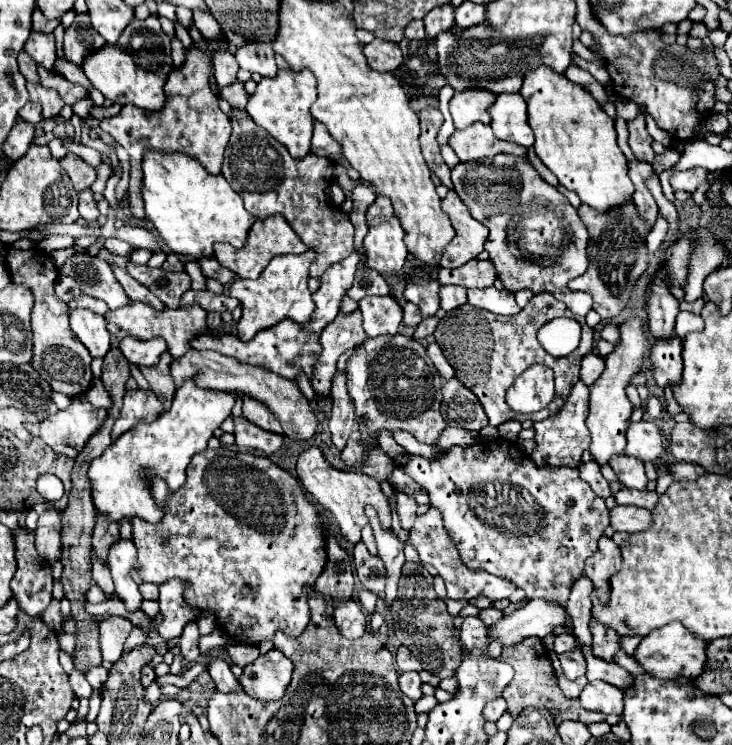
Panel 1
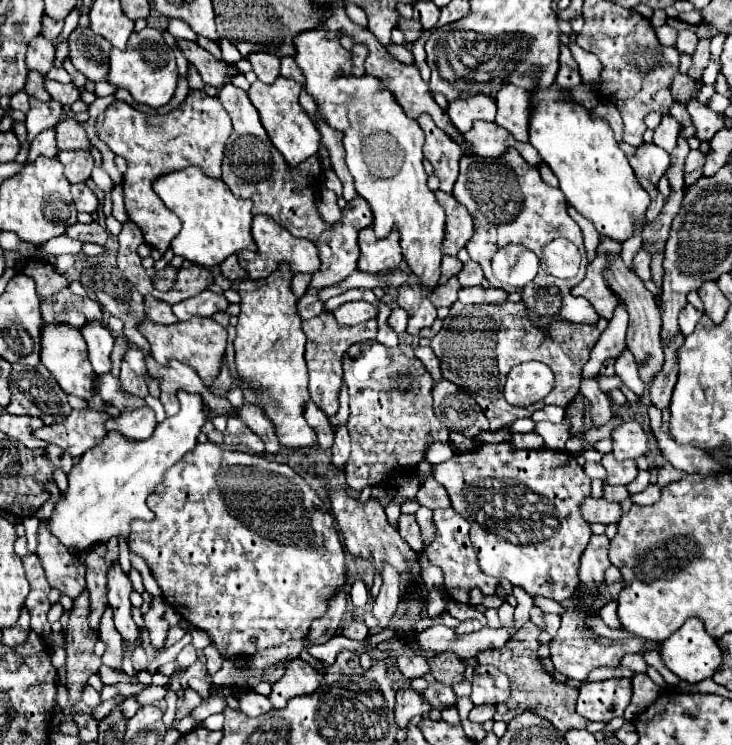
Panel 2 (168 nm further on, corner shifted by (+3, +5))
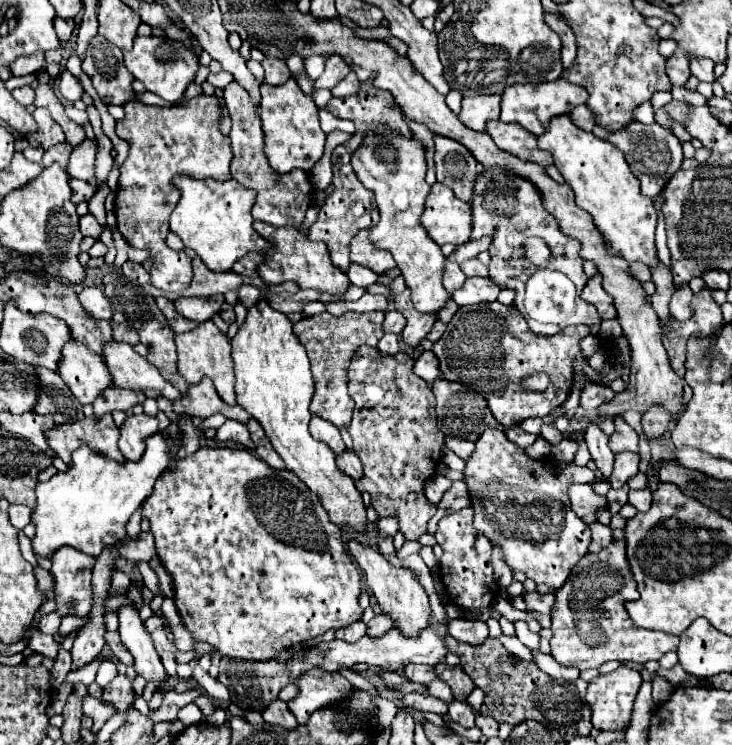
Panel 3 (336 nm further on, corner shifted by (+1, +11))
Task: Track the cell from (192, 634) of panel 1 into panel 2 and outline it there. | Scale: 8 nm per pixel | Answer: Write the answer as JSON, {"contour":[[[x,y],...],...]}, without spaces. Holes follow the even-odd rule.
{"contour":[[[191,644],[185,646],[185,648],[181,650],[181,654],[177,656],[177,664],[179,664],[181,670],[187,670],[195,660],[197,660],[197,652],[195,652],[195,648],[193,648]]]}

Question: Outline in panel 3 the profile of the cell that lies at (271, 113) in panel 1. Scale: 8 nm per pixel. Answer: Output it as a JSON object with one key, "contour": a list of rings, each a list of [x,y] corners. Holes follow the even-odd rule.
{"contour":[[[289,78],[281,86],[261,84],[261,106],[259,116],[263,122],[267,158],[271,160],[271,168],[275,172],[291,172],[295,168],[311,170],[313,164],[321,158],[325,146],[325,132],[319,126],[319,110],[311,96],[303,94],[295,78]]]}

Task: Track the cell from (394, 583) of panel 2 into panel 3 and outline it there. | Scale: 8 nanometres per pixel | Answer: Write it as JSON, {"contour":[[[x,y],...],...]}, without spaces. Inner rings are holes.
{"contour":[[[385,612],[375,614],[373,620],[367,624],[367,636],[381,636],[383,632],[391,630],[391,626],[393,626],[393,618],[389,614]]]}

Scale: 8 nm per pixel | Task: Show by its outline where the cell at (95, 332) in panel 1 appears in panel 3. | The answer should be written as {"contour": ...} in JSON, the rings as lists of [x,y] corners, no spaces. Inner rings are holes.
{"contour":[[[111,340],[103,344],[103,360],[113,376],[113,382],[121,388],[143,390],[147,396],[157,398],[159,394],[175,400],[181,396],[145,358],[141,358],[133,346]]]}

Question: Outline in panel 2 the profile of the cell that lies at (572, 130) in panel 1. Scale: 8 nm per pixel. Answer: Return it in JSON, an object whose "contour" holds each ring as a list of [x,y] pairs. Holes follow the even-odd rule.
{"contour":[[[551,86],[549,90],[535,90],[535,106],[531,110],[531,124],[529,124],[529,142],[545,160],[545,164],[553,170],[553,174],[559,178],[559,188],[567,196],[569,204],[575,206],[585,218],[589,218],[599,234],[615,238],[615,242],[625,242],[633,236],[637,224],[647,222],[645,212],[649,206],[649,194],[637,182],[625,152],[613,138],[609,124],[601,118],[591,118],[591,110],[575,106],[571,100],[561,102],[559,98],[561,90],[557,86]]]}

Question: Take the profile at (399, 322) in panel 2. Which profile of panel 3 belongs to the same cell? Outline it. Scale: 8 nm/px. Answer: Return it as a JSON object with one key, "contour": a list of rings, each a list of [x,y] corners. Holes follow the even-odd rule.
{"contour":[[[389,310],[385,314],[385,322],[383,322],[383,330],[385,332],[393,332],[393,334],[401,334],[401,330],[405,328],[407,320],[397,312],[397,310]]]}

